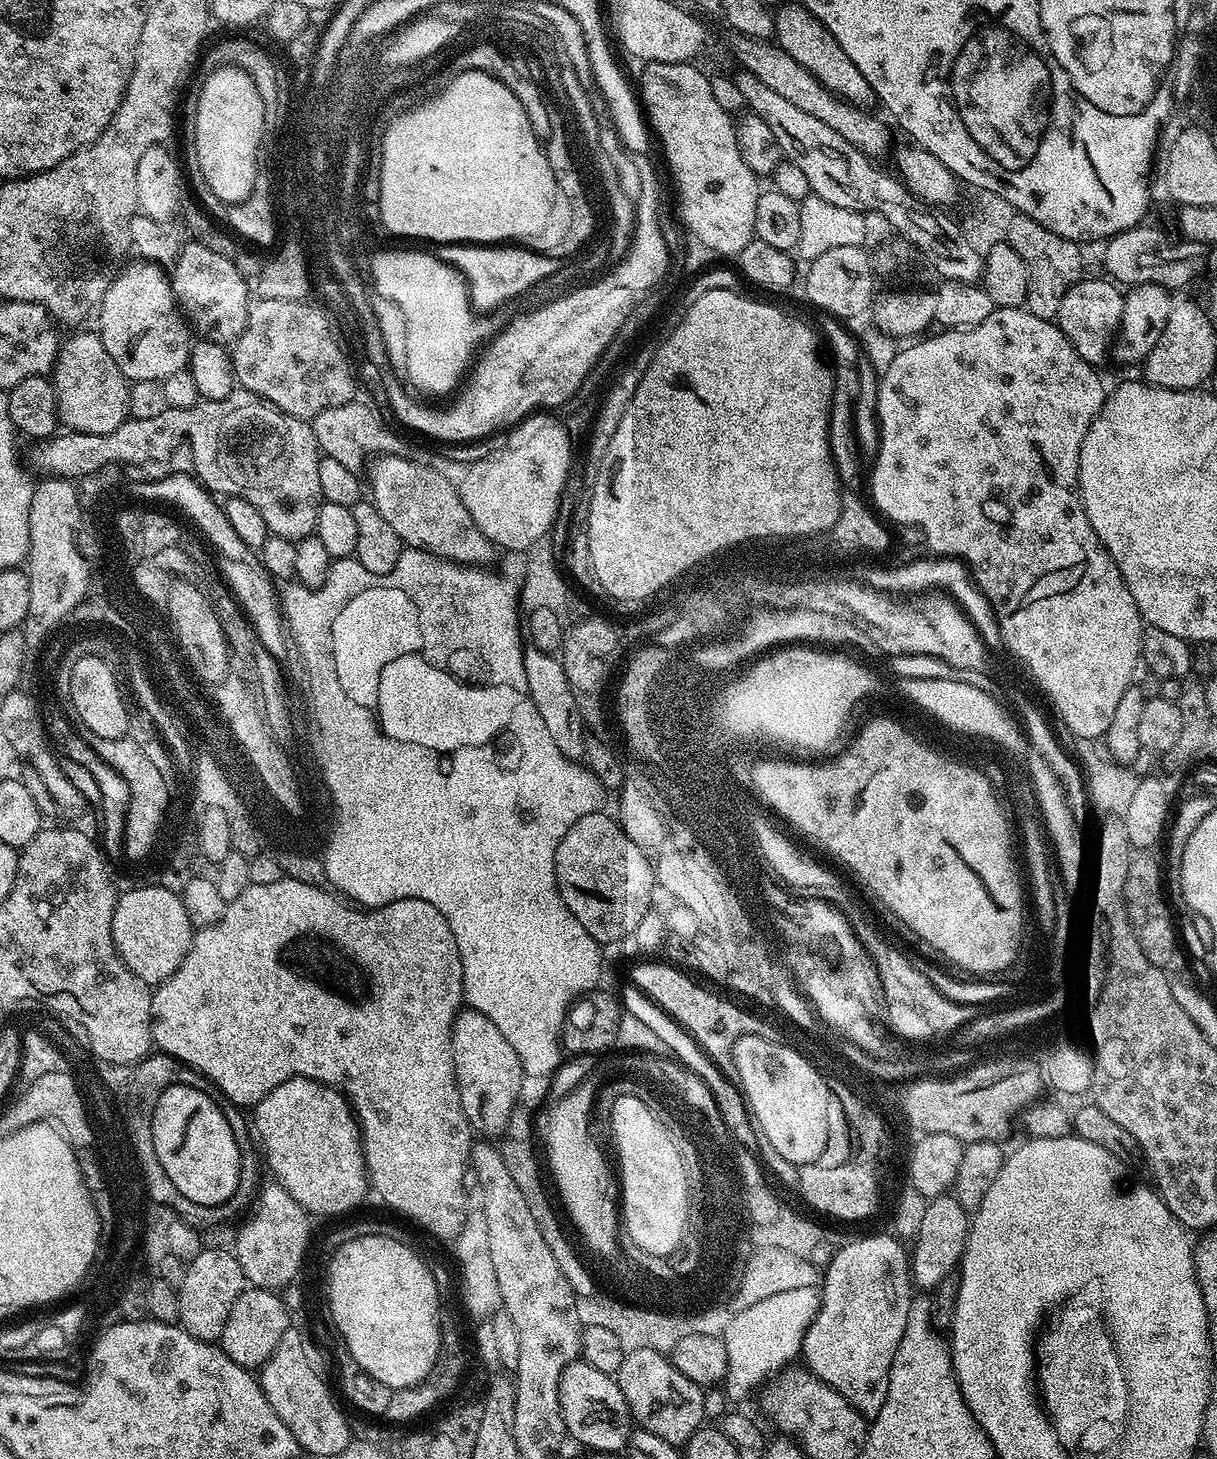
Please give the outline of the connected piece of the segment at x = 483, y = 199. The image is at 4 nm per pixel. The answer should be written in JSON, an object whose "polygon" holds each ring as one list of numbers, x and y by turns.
{"polygon":[[459,72,444,89,435,96,425,99,407,111,400,112,387,125,384,140,380,146,380,201,385,209,387,226,395,232,420,232,424,240,430,242,467,242,470,244,496,244,497,242,520,242,523,236,532,236,535,232,543,233,549,227,548,219,552,216,552,207,558,204,558,191,555,176,552,173,554,164,548,161,546,153,540,149,541,141,522,110,522,102,510,94,510,90,501,80,495,80,485,72]]}

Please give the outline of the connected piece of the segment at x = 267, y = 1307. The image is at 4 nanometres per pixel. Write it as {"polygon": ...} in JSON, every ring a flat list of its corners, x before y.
{"polygon":[[245,1287,244,1292,234,1302,230,1310,230,1318,226,1318,226,1326,222,1330,218,1341,219,1347,238,1366,249,1370,259,1370,274,1354,278,1346,278,1338,286,1334,290,1326,290,1313,283,1304,281,1297,275,1291,266,1288]]}

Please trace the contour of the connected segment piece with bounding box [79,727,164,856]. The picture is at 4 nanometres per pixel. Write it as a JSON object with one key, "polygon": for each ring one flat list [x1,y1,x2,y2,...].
{"polygon":[[79,729,81,738,106,762,115,772,122,774,122,782,130,786,130,806,126,814,126,826,124,827,123,852,131,852,132,856,143,856,152,845,153,833,156,832,156,824,160,824,160,812,164,812,164,784,160,784,160,776,156,776,156,768,140,756,141,747,136,738,131,735,122,738,101,738,94,734,94,730]]}

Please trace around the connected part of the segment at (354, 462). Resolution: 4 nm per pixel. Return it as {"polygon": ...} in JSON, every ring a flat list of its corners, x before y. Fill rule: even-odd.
{"polygon":[[353,398,349,404,342,406,330,406,330,410,322,410,312,417,310,423,321,453,334,458,351,472,359,473,375,457,401,451,399,438,384,425,383,418,370,405,363,404,360,398]]}

